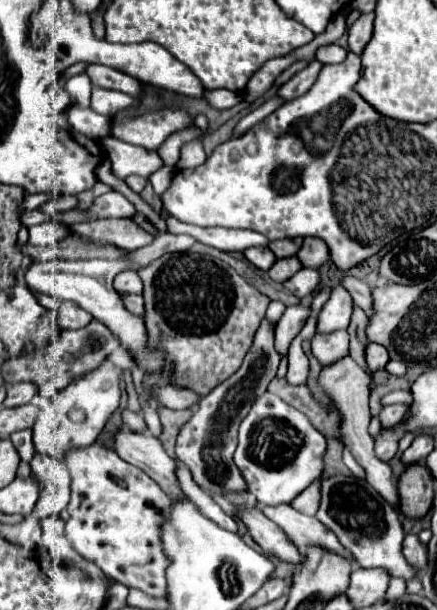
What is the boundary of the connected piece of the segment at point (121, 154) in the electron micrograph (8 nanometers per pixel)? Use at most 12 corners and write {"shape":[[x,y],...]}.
{"shape":[[111,136],[101,140],[113,174],[149,178],[163,166],[157,152]]}

